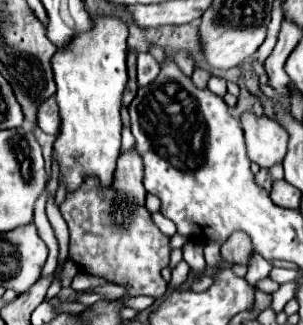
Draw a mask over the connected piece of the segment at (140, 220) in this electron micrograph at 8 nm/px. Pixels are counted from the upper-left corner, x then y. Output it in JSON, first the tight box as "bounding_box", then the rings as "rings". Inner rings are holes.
{"bounding_box":[61,151,169,299],"rings":[[[137,151],[121,153],[115,169],[115,181],[109,189],[99,189],[97,181],[89,179],[85,185],[75,191],[67,193],[65,203],[61,205],[63,219],[69,225],[69,257],[81,265],[89,275],[103,277],[107,281],[113,281],[117,285],[127,287],[127,297],[131,295],[149,295],[155,299],[161,299],[167,293],[167,283],[161,277],[161,269],[169,265],[169,237],[165,237],[151,221],[151,213],[145,209],[145,187],[143,187],[143,163]]]}

